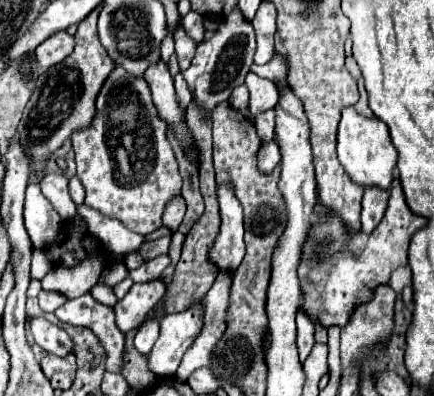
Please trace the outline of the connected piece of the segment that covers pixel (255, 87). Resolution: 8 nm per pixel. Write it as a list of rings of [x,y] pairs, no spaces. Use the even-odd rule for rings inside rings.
[[[248,73],[246,87],[250,91],[250,111],[252,115],[258,115],[266,109],[272,109],[278,101],[278,91],[272,81],[258,77],[256,73]]]

